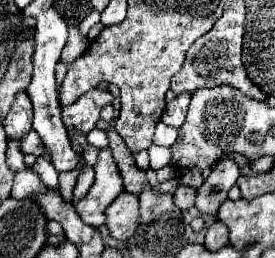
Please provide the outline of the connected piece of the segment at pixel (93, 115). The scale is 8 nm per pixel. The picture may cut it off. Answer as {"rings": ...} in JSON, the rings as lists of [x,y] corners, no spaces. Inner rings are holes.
{"rings":[[[95,88],[87,94],[83,94],[75,104],[65,106],[61,112],[67,130],[75,128],[81,134],[89,134],[97,126],[103,106],[107,106],[111,102],[113,102],[113,96],[107,88],[103,88],[103,90]]]}

